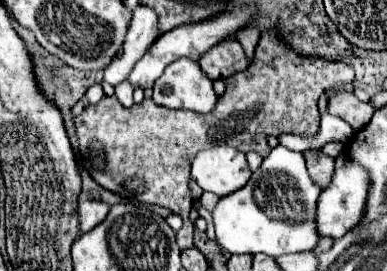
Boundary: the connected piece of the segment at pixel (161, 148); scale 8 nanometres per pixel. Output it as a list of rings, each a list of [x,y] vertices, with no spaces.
[[[268,30],[260,36],[256,46],[256,56],[252,64],[230,76],[226,80],[226,92],[218,98],[214,110],[210,114],[194,114],[192,110],[170,110],[164,106],[154,104],[152,100],[144,100],[134,104],[132,108],[124,108],[116,96],[104,96],[98,104],[90,104],[84,108],[80,116],[74,118],[76,136],[78,136],[78,152],[84,168],[98,182],[102,188],[126,198],[144,204],[158,204],[174,214],[180,214],[184,226],[176,232],[176,242],[180,250],[192,246],[192,232],[194,224],[188,220],[192,210],[192,192],[190,192],[190,160],[194,154],[210,142],[224,142],[228,146],[238,148],[240,152],[258,152],[262,158],[268,156],[268,136],[282,136],[282,134],[296,134],[296,136],[316,136],[320,128],[320,114],[318,114],[318,98],[326,94],[330,88],[342,88],[344,84],[354,80],[354,70],[342,62],[326,62],[318,58],[302,58],[294,54],[288,46],[278,40],[276,30]]]

